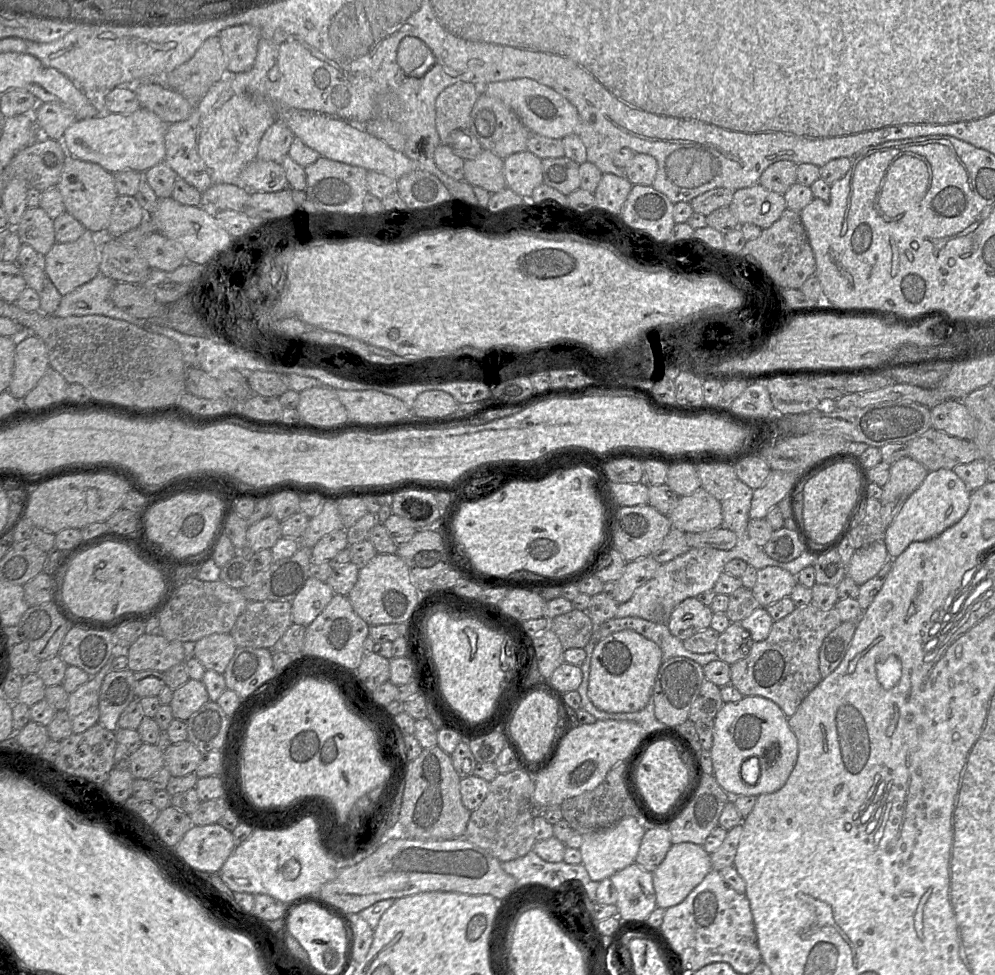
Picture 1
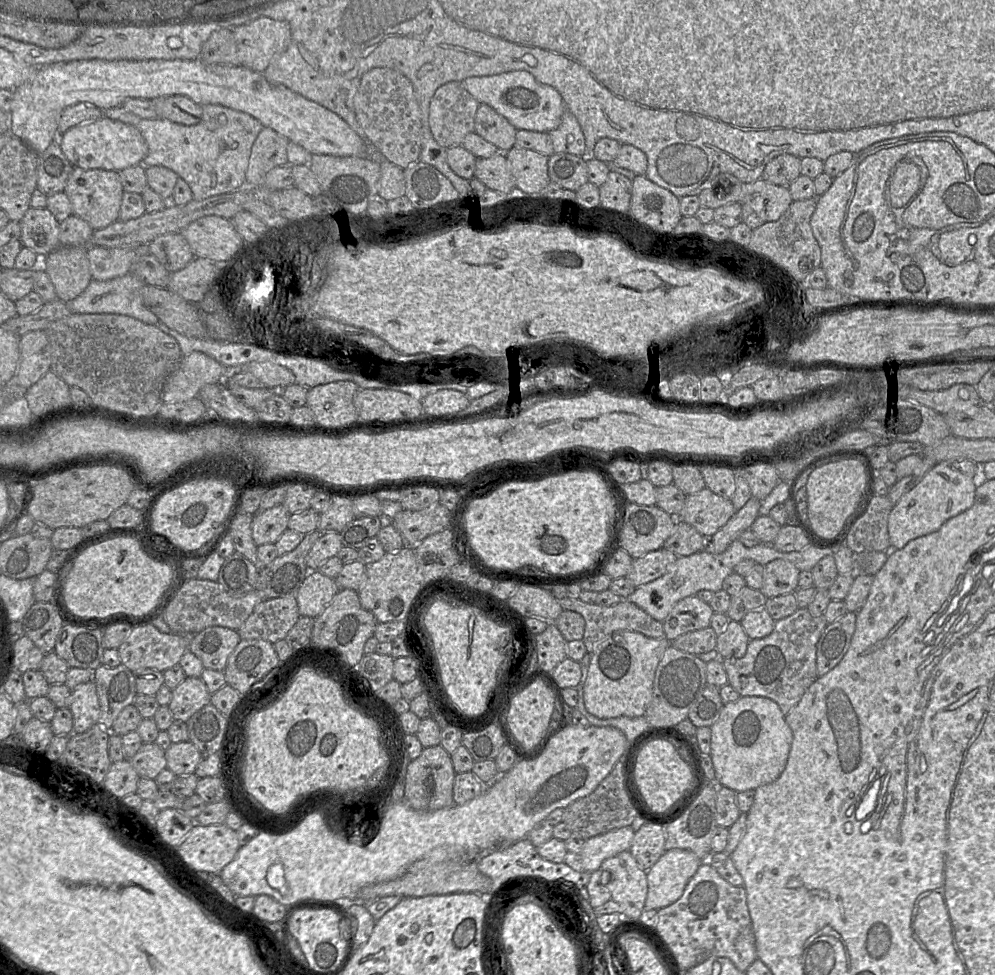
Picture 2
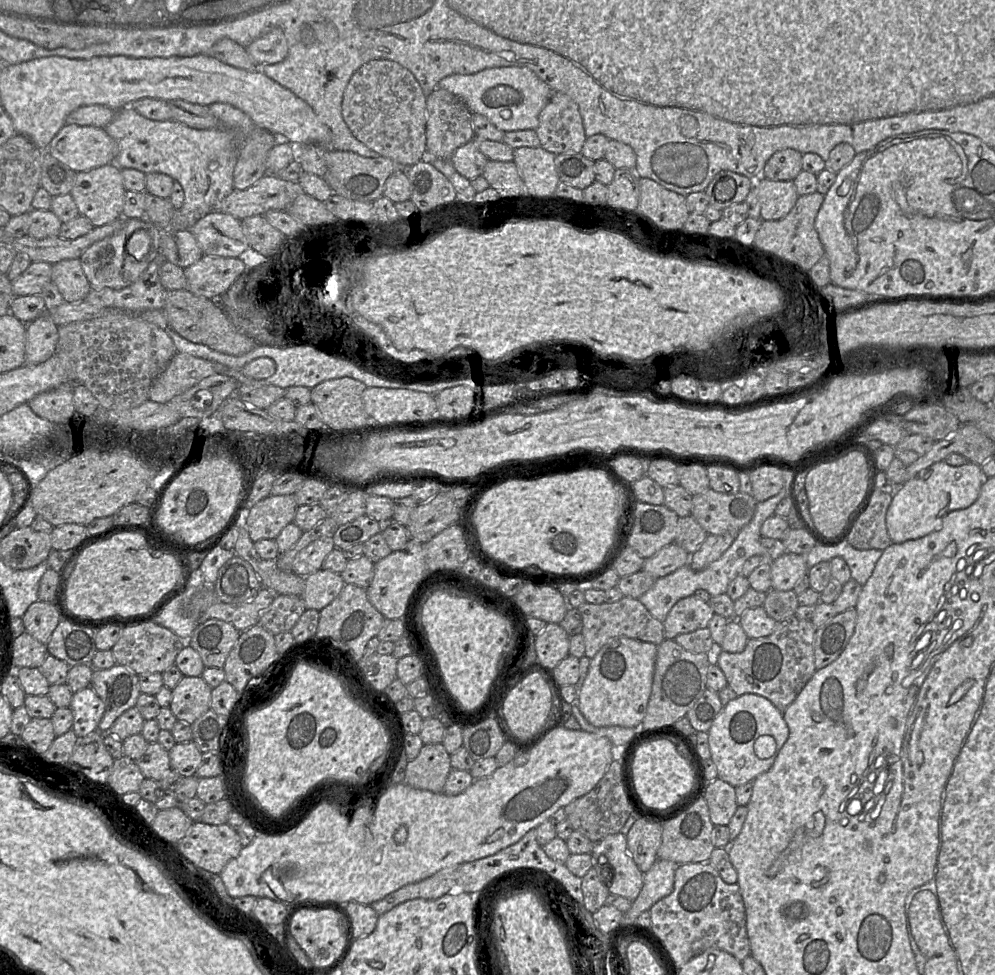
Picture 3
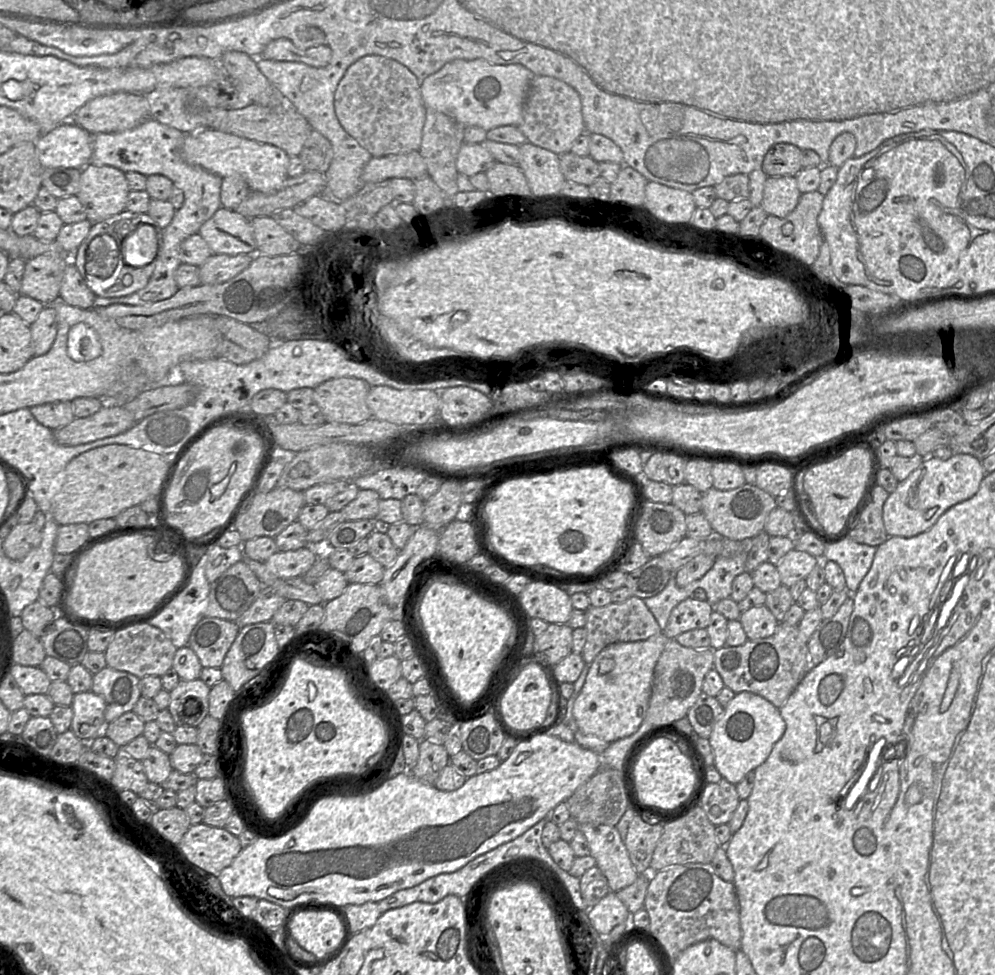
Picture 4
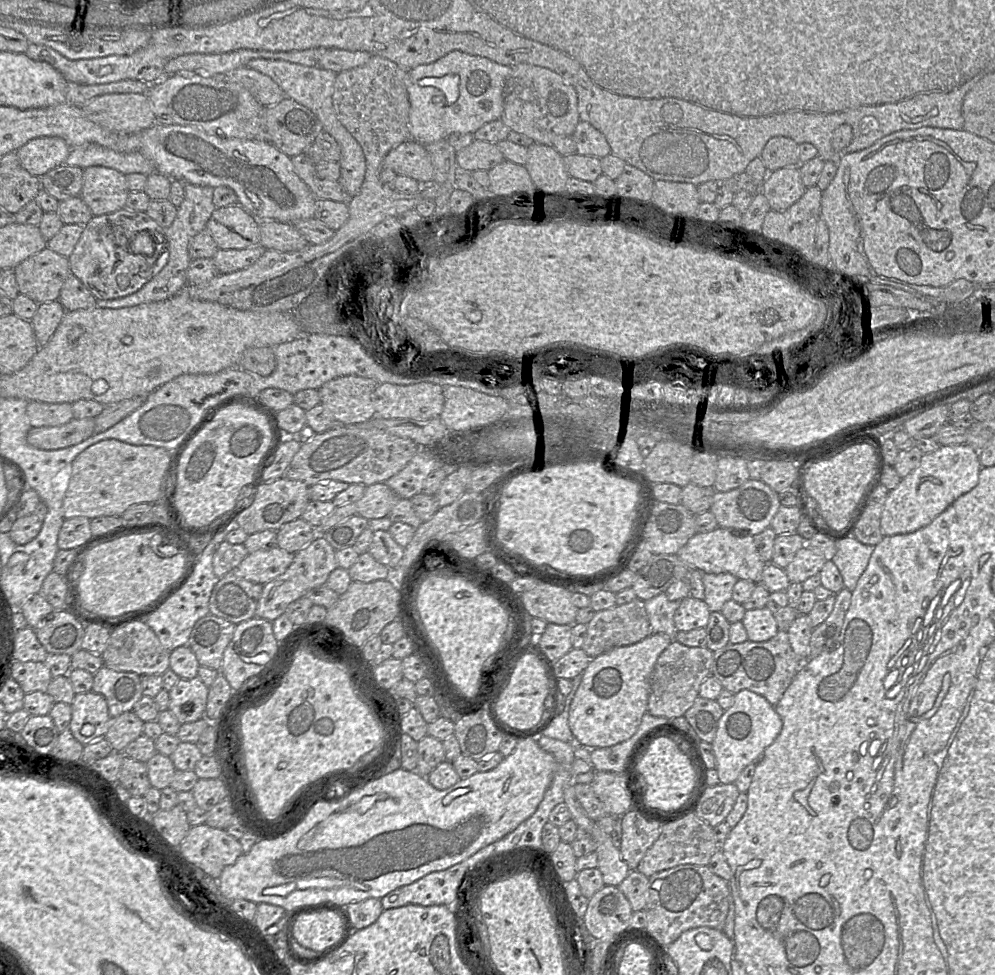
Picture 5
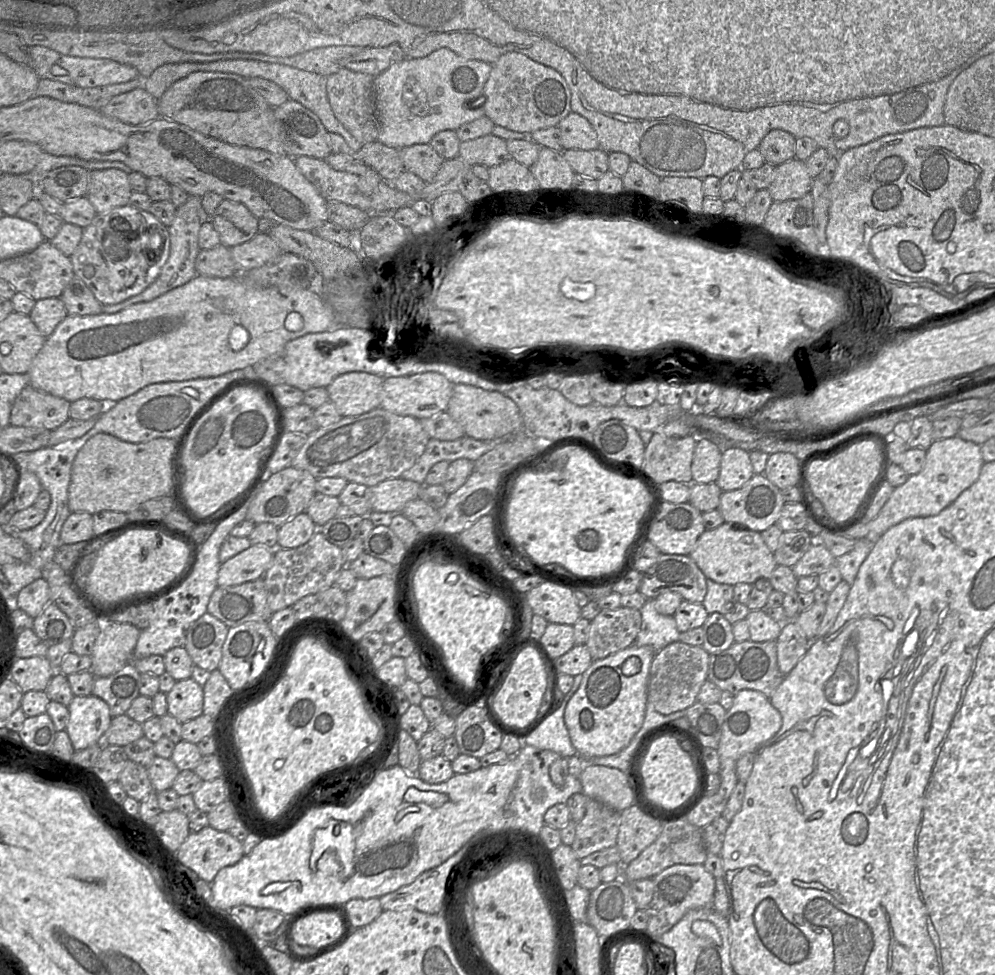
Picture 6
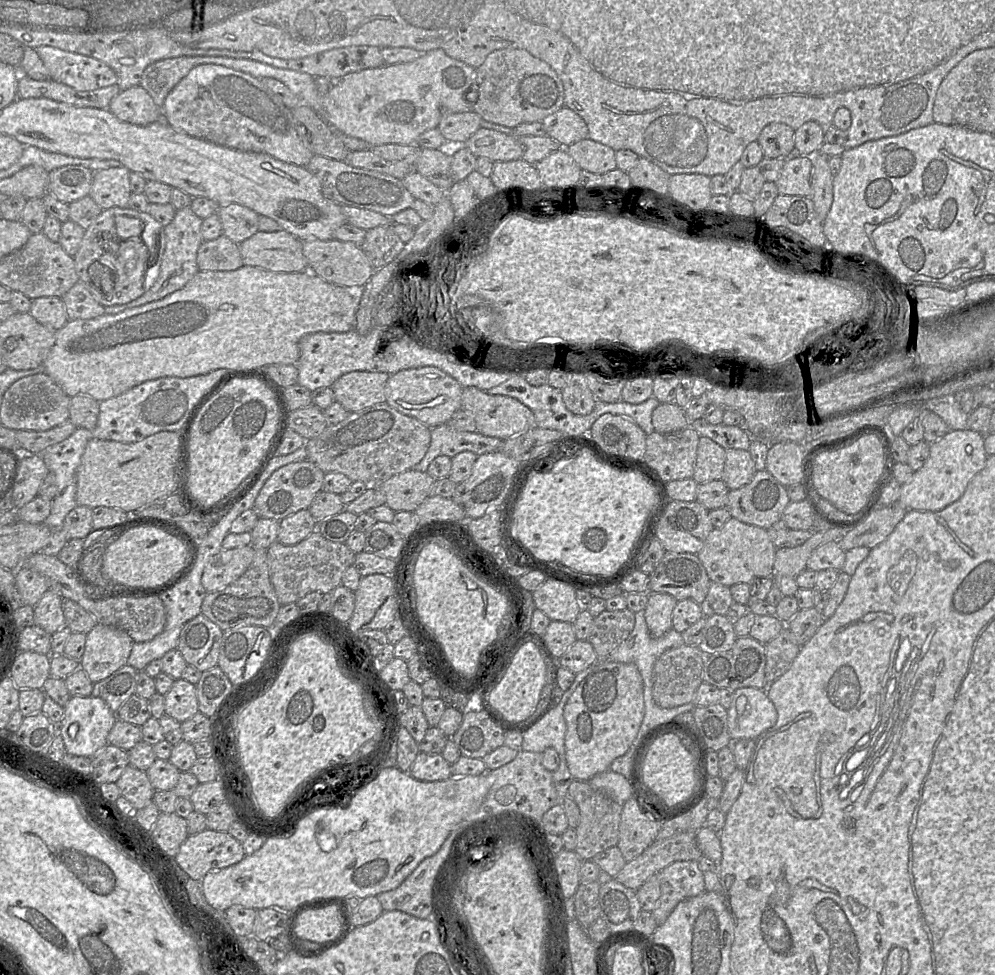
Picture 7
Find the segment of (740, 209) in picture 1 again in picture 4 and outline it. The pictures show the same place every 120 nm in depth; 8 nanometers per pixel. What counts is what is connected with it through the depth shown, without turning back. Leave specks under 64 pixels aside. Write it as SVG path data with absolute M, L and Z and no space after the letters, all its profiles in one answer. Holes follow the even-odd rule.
M768 176L760 206L768 215L784 218L797 206L800 196L795 176Z

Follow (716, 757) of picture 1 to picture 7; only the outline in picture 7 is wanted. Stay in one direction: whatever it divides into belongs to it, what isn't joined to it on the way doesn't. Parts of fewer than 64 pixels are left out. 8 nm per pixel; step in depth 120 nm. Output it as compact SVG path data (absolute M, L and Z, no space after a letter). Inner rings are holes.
M744 687L734 690L733 699L728 713L728 732L731 737L731 745L733 741L740 739L756 739L762 733L771 729L777 722L778 714L773 702L769 699L765 689L755 687Z

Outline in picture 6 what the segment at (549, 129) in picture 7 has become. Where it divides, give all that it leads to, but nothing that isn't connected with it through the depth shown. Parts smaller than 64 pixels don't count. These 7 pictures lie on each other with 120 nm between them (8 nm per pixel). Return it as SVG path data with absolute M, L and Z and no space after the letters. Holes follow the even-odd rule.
M570 112L558 126L561 132L563 150L593 150L599 148L597 134L589 121L583 116Z

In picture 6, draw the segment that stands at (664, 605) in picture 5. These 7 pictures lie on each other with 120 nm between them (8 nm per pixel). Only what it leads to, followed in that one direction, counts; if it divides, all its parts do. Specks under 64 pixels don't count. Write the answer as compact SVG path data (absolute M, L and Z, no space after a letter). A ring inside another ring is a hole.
M647 599L645 604L640 609L642 624L640 631L634 640L634 646L652 646L655 650L660 651L668 644L679 641L679 635L681 632L677 629L674 615L662 615L658 613L654 606L654 599Z

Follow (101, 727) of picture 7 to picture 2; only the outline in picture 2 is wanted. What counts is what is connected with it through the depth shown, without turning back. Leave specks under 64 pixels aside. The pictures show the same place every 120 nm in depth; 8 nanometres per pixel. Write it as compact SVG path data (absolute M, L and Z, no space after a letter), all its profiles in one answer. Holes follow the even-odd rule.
M93 679L71 691L69 709L73 715L73 733L83 733L99 723L100 703Z

